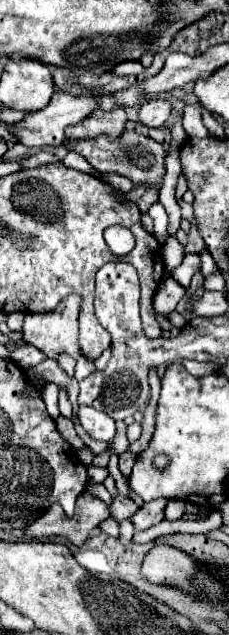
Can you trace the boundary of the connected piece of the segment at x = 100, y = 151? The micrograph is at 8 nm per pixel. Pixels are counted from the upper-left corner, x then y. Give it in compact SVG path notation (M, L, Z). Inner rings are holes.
M125 131L115 141L109 141L107 137L99 137L99 139L85 139L85 141L65 141L65 145L71 151L81 153L89 161L89 165L93 169L97 169L99 173L123 175L123 177L131 179L133 185L149 185L149 187L155 187L155 189L161 189L161 185L163 185L167 149L151 137L143 137L139 133Z

